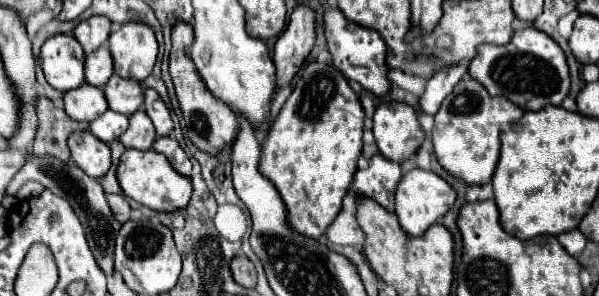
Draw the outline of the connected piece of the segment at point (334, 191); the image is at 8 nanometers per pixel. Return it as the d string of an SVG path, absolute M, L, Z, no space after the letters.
M309 63L301 71L293 93L289 95L277 119L269 127L269 133L261 145L259 159L259 173L273 181L285 203L289 229L309 239L319 239L341 211L341 201L353 181L353 173L357 171L357 159L361 155L363 117L365 115L359 105L357 93L349 87L343 73L337 71L333 65Z

